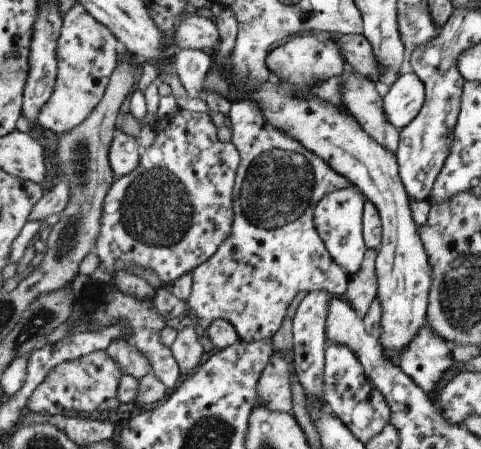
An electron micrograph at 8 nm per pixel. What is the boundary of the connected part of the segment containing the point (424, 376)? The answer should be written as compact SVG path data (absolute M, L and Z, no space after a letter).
M423 323L408 345L395 355L395 363L412 383L427 394L440 379L440 374L455 365L450 351L450 345Z

